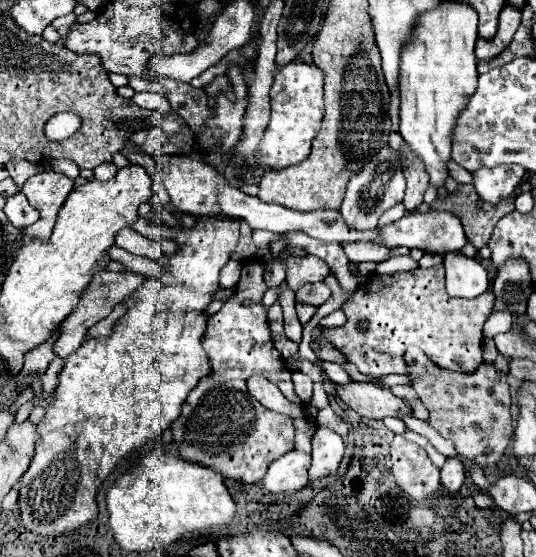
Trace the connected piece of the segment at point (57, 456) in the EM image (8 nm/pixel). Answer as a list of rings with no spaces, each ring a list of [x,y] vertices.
[[[216,214],[214,222],[196,222],[186,228],[182,224],[170,226],[174,230],[174,242],[178,250],[164,254],[158,276],[146,276],[144,284],[126,300],[122,300],[126,314],[114,324],[110,336],[86,338],[82,346],[70,354],[58,374],[58,386],[54,402],[46,406],[46,414],[38,424],[42,442],[36,446],[36,454],[30,468],[22,476],[20,484],[20,512],[22,524],[40,534],[54,536],[76,530],[98,516],[96,492],[104,478],[120,464],[122,458],[148,444],[154,446],[164,428],[168,428],[182,410],[182,404],[200,378],[212,372],[206,350],[202,348],[202,336],[206,336],[208,304],[220,290],[220,270],[230,260],[238,242],[238,222],[222,214]]]

